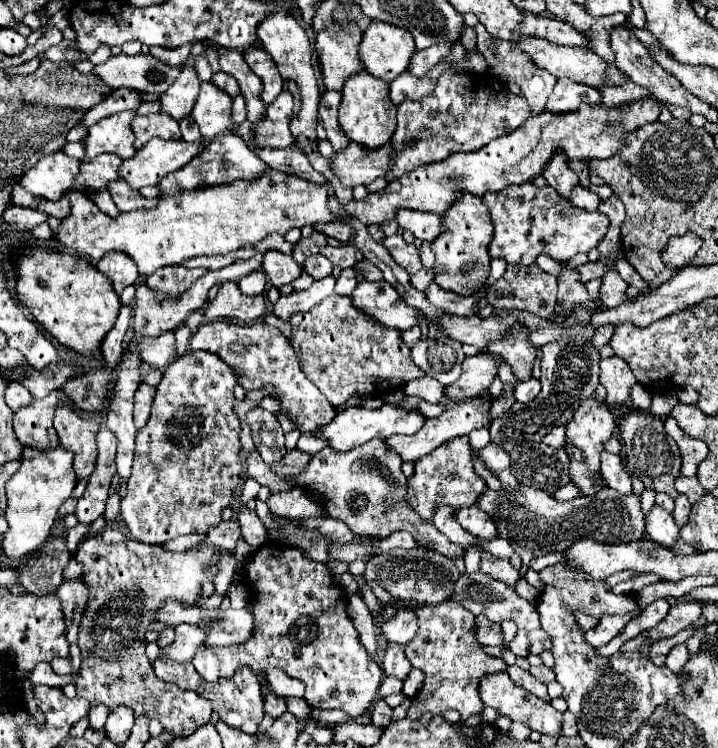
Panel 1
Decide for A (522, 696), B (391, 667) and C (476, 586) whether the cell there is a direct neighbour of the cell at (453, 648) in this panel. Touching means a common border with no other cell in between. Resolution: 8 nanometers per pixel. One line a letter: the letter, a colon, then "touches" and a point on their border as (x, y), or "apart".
A: touches (481, 680)
B: touches (407, 657)
C: touches (463, 607)

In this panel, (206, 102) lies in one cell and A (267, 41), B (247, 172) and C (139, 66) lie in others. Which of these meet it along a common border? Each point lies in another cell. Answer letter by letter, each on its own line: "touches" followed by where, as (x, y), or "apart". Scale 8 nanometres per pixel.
A: apart
B: touches (219, 135)
C: apart

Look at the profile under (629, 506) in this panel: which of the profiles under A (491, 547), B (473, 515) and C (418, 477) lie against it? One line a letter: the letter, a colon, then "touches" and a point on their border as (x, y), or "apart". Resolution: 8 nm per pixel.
A: touches (508, 542)
B: touches (490, 516)
C: touches (481, 496)

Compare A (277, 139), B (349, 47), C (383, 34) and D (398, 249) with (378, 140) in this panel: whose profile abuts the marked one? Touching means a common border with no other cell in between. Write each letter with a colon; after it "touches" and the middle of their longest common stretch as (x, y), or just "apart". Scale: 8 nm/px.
A: apart
B: touches (350, 77)
C: touches (375, 76)
D: apart

